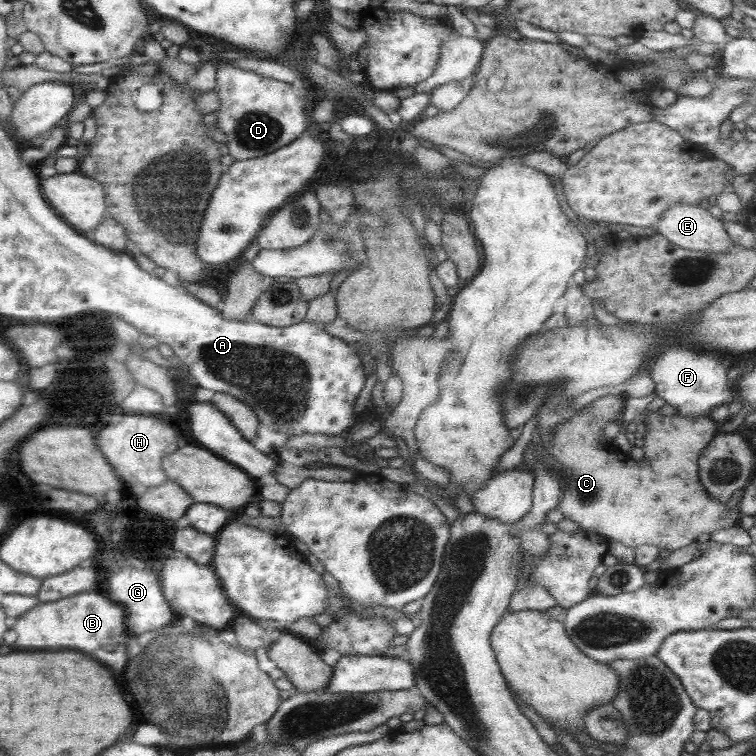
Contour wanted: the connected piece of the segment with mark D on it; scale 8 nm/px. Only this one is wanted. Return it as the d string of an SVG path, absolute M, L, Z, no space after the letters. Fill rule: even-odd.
M225 59L218 60L220 64L216 66L215 86L213 91L217 93L219 99L219 108L213 112L216 116L215 127L219 128L225 134L227 155L234 161L247 160L263 156L285 146L299 136L305 130L305 122L311 120L305 112L305 101L297 96L293 84L279 82L271 78L263 78L255 72L239 70L230 64L224 64Z

